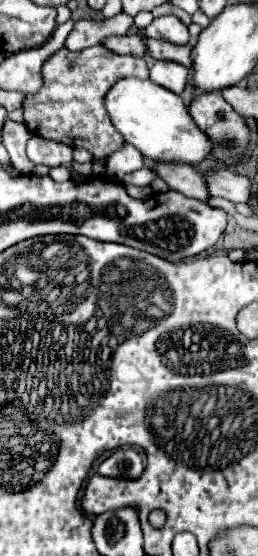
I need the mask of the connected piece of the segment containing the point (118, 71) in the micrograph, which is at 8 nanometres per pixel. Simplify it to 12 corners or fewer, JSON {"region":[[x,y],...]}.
{"region":[[62,48],[24,98],[32,134],[86,148],[124,144],[104,96],[146,80],[144,58]]}

